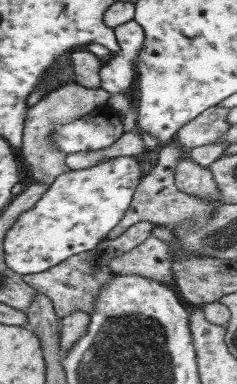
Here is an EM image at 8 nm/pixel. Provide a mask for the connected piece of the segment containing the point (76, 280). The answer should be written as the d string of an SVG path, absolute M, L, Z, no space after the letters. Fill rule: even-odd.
M148 221L134 223L117 238L103 239L102 242L98 243L98 247L95 247L95 250L71 256L62 263L45 271L22 275L23 284L33 288L37 292L45 294L51 300L53 311L58 320L73 310L81 310L89 315L99 288L109 278L113 278L111 269L106 265L108 260L121 255L121 252L129 251L131 248L139 245L144 239L152 235L151 229L153 229L153 224Z

